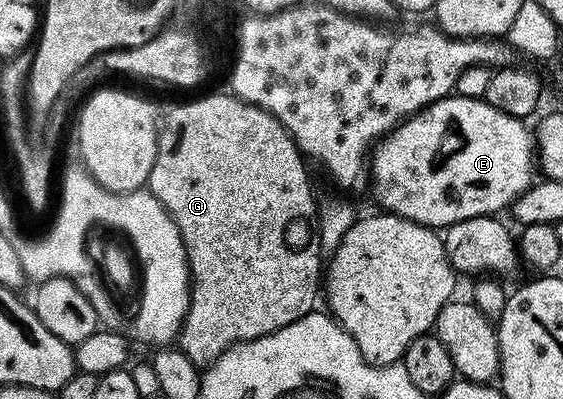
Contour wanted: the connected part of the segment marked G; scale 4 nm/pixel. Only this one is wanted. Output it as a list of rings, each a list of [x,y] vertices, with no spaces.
[[[201,96],[198,100],[189,100],[169,113],[164,113],[163,123],[157,137],[157,157],[147,181],[148,191],[171,214],[175,226],[179,226],[181,241],[185,247],[185,257],[189,263],[189,309],[181,324],[179,347],[198,366],[208,366],[221,353],[227,351],[233,344],[243,344],[260,336],[269,336],[275,330],[283,330],[283,326],[291,326],[291,322],[301,320],[308,312],[318,307],[319,289],[323,284],[323,253],[321,240],[317,236],[316,218],[319,211],[318,201],[313,201],[313,188],[309,185],[309,172],[305,169],[306,157],[297,149],[297,143],[289,137],[289,131],[280,124],[269,112],[264,112],[259,106],[249,104],[238,96]]]

